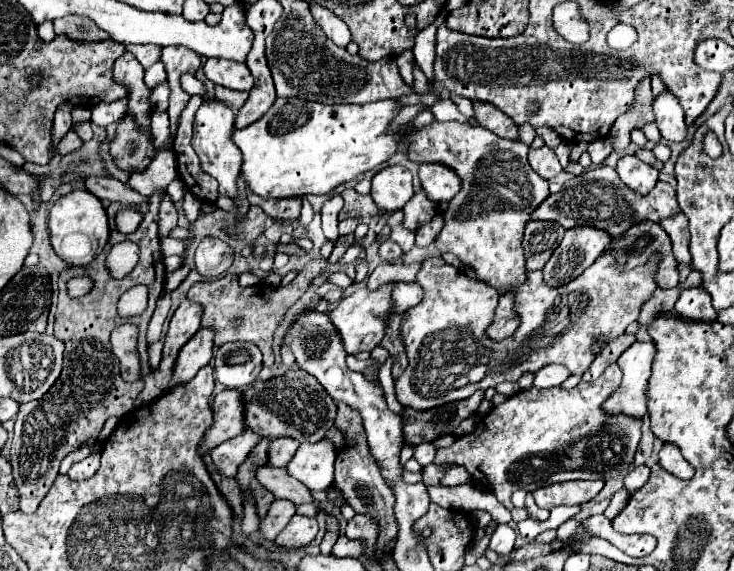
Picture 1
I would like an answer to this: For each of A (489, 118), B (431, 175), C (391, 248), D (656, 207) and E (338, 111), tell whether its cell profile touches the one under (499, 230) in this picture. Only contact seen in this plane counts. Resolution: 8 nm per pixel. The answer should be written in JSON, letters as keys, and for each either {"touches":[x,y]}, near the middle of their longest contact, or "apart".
{"A":{"touches":[497,134]},"B":{"touches":[452,169]},"C":"apart","D":{"touches":[536,206]},"E":{"touches":[425,126]}}

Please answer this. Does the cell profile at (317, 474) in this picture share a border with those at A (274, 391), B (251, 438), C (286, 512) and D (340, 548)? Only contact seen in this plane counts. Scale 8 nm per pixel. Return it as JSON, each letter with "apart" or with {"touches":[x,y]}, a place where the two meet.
{"A":{"touches":[312,442]},"B":"apart","C":"apart","D":"apart"}

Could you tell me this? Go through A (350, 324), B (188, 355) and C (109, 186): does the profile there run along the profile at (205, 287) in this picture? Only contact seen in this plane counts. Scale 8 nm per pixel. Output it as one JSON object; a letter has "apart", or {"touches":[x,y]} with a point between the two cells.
{"A":"apart","B":{"touches":[214,335]},"C":"apart"}

